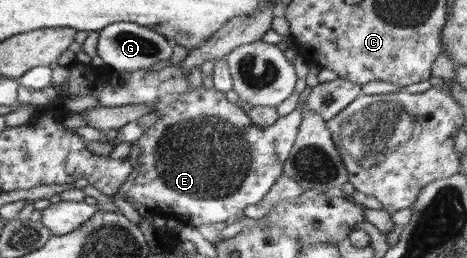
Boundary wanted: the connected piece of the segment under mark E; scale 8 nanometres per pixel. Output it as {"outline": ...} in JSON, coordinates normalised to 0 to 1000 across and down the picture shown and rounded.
{"outline":[[[163,236],[146,256],[154,271],[150,302],[146,306],[146,326],[141,326],[141,357],[116,341],[107,329],[81,360],[71,360],[64,368],[64,353],[56,345],[56,333],[43,337],[43,384],[41,399],[62,399],[79,419],[99,415],[116,395],[116,384],[124,372],[135,376],[158,376],[171,368],[184,368],[186,360],[203,360],[210,368],[214,388],[212,407],[231,415],[257,415],[259,407],[287,407],[287,403],[313,403],[323,415],[321,434],[330,434],[336,446],[336,473],[317,496],[317,508],[306,516],[306,527],[283,550],[278,593],[272,616],[283,628],[283,671],[274,682],[274,694],[257,721],[253,760],[272,760],[274,775],[281,783],[296,783],[300,795],[317,806],[317,818],[330,826],[332,841],[351,841],[364,857],[364,841],[373,841],[377,860],[394,864],[394,872],[411,872],[411,880],[424,880],[424,872],[454,868],[460,872],[469,860],[484,860],[490,841],[501,841],[516,826],[525,802],[531,795],[557,791],[561,764],[570,764],[572,748],[580,736],[580,725],[591,709],[591,698],[606,674],[606,647],[610,624],[619,612],[621,589],[625,585],[625,566],[630,562],[634,527],[640,512],[640,492],[645,481],[645,461],[649,457],[647,434],[638,415],[612,450],[602,450],[587,484],[576,484],[574,492],[552,492],[537,473],[533,446],[522,434],[518,419],[512,419],[507,403],[488,395],[484,388],[484,364],[478,353],[467,353],[463,341],[439,341],[435,337],[409,337],[405,310],[400,306],[403,283],[392,275],[390,260],[379,256],[355,256],[340,275],[330,279],[321,271],[319,260],[306,260],[304,267],[291,275],[248,275],[238,267],[231,252],[223,256],[199,256],[195,244],[178,244]]]}

